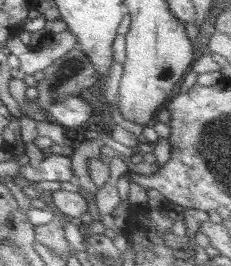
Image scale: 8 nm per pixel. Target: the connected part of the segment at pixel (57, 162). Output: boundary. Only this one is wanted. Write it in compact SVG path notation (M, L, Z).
M49 154L49 157L44 158L37 168L30 164L20 166L19 175L27 181L35 183L42 181L65 183L77 180L75 173L73 173L70 156L58 154Z

